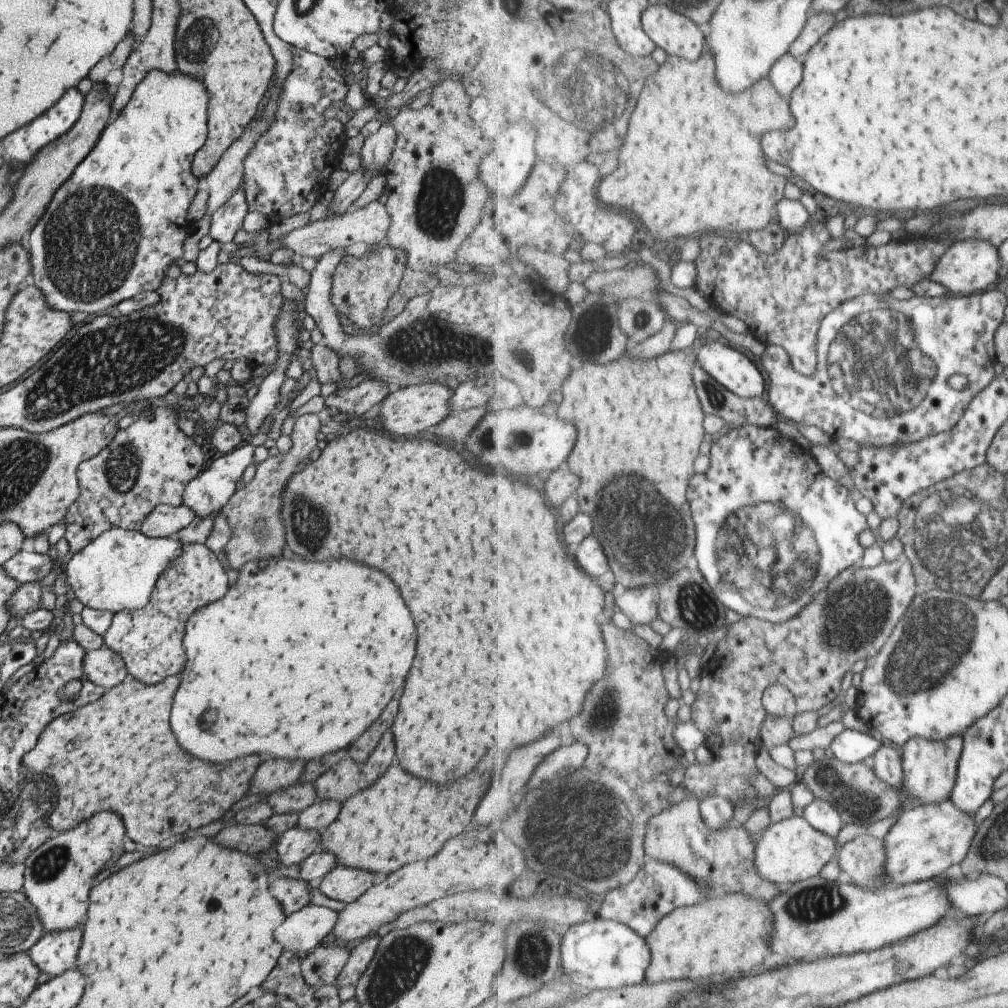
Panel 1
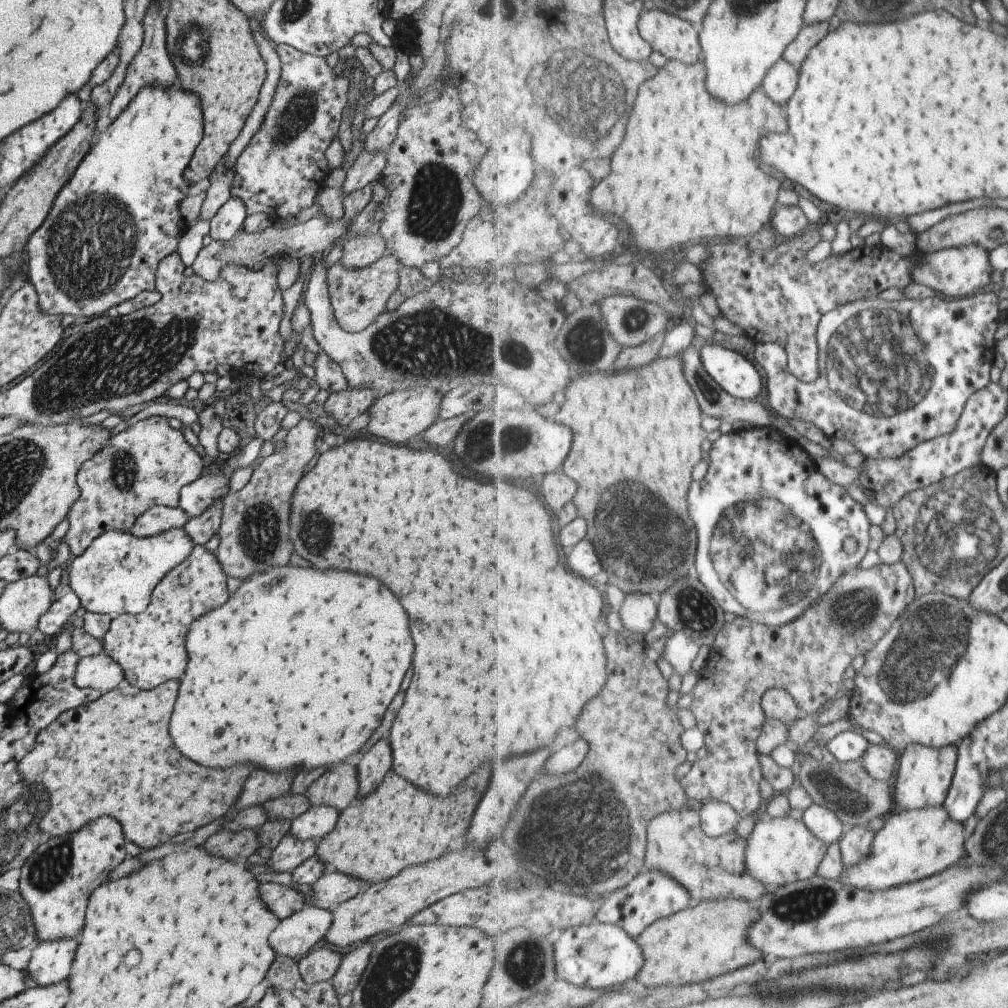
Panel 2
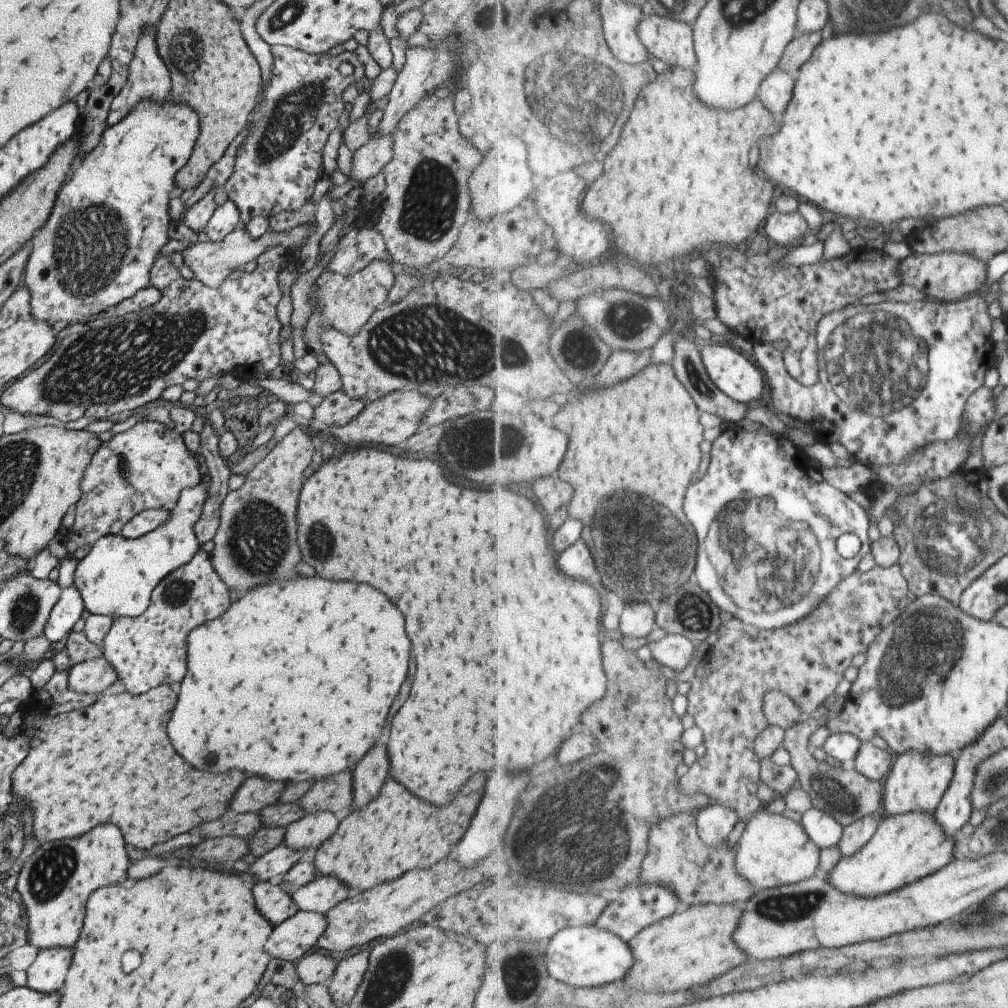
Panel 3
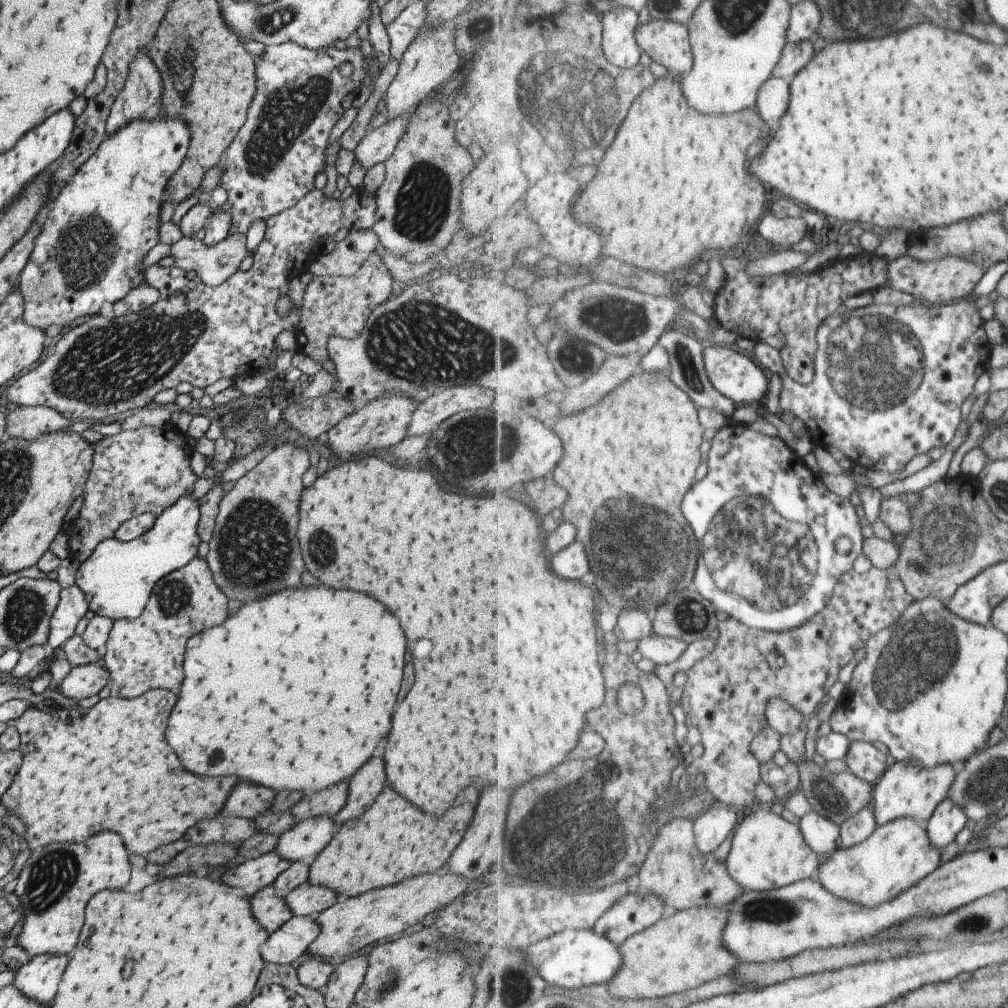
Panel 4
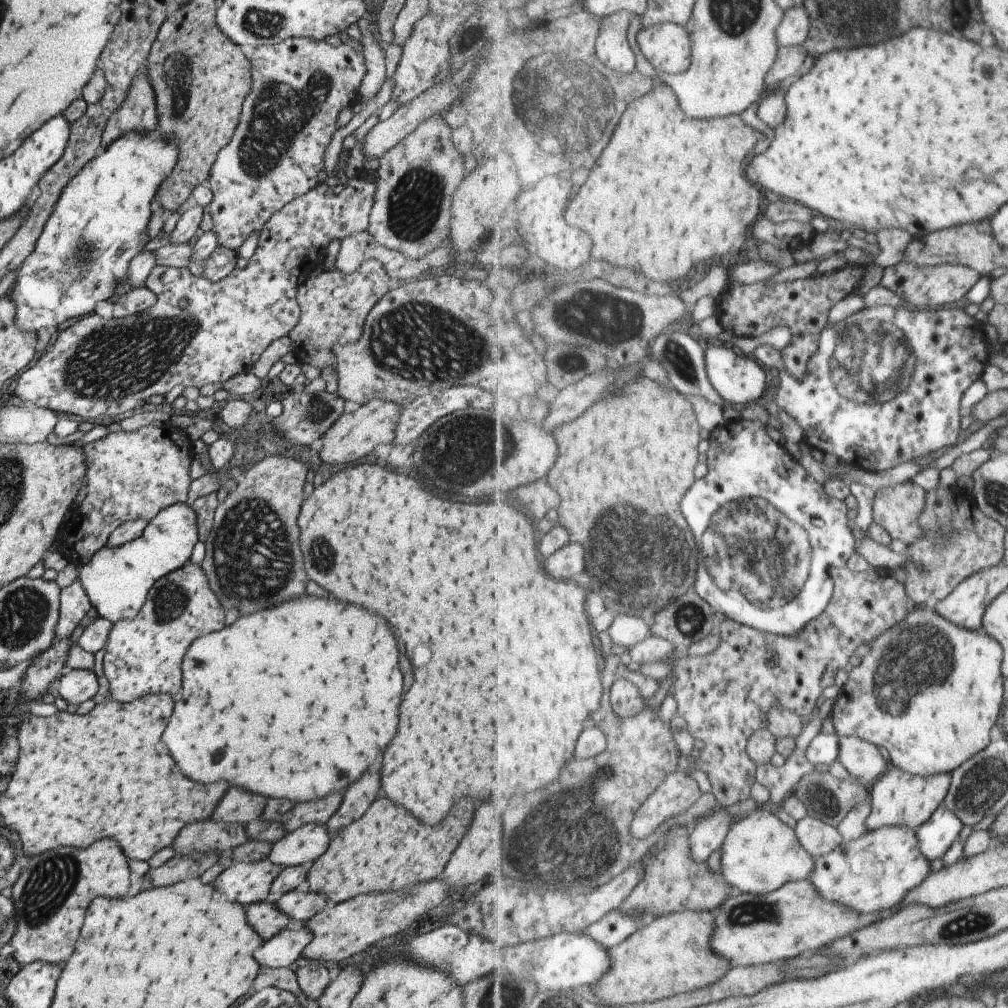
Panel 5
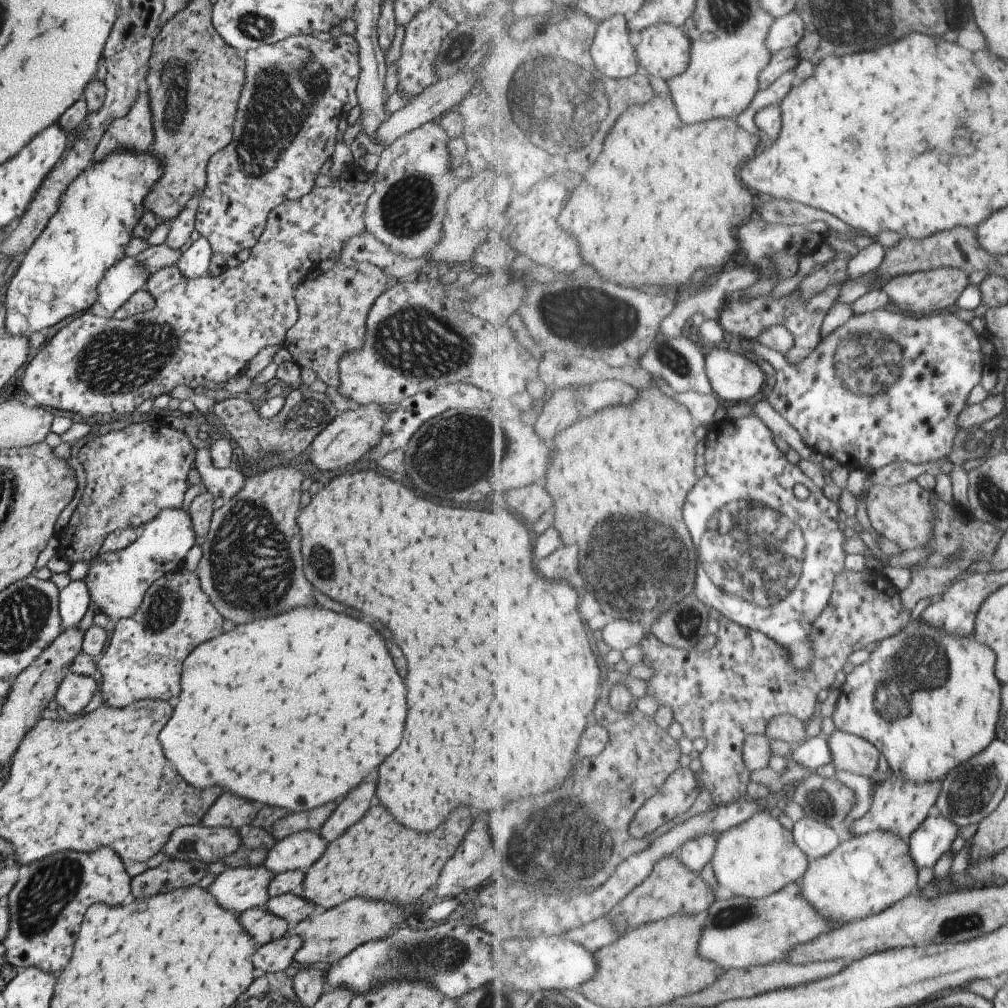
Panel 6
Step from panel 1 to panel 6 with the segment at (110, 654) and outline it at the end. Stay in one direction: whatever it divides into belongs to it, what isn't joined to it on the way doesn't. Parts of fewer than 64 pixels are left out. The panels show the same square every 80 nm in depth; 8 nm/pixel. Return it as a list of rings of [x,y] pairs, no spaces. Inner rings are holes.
[[[67,670],[57,685],[54,697],[62,714],[77,714],[91,700],[94,690],[94,680],[91,676],[78,675]]]

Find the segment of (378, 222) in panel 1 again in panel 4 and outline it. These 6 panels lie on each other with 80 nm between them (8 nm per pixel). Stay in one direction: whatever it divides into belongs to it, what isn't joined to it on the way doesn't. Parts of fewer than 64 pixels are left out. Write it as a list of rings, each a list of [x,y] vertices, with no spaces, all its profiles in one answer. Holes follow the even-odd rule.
[[[231,234],[217,242],[215,246],[205,246],[201,240],[182,237],[169,248],[169,256],[174,258],[172,266],[185,272],[196,273],[199,280],[207,286],[218,286],[238,270],[245,256],[251,255],[245,250],[245,237],[243,234]]]

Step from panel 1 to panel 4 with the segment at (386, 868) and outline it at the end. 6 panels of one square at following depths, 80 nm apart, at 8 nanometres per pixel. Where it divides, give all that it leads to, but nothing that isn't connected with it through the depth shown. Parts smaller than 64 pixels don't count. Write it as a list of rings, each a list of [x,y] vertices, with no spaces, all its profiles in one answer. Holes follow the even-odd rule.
[[[385,786],[365,814],[337,826],[331,841],[308,862],[307,881],[311,885],[325,884],[335,894],[357,896],[371,888],[397,884],[415,874],[435,872],[461,840],[471,822],[475,804],[477,790],[469,786],[457,794],[445,814],[439,818],[425,816],[419,808]]]

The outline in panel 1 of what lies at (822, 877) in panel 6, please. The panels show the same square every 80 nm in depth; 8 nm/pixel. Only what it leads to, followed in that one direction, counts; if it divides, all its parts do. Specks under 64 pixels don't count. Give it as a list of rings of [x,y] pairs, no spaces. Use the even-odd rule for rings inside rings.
[[[951,799],[943,800],[941,804],[906,807],[885,836],[888,861],[884,883],[907,885],[942,877],[943,872],[947,872],[951,866],[963,863],[969,855],[978,829],[975,814],[961,812]]]

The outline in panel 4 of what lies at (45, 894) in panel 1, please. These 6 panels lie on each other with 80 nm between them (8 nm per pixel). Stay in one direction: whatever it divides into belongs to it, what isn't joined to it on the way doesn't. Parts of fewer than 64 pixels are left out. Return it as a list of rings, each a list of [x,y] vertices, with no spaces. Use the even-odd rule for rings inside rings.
[[[97,832],[81,844],[51,843],[31,850],[12,893],[19,900],[23,925],[16,945],[29,958],[39,954],[71,954],[77,943],[88,901],[105,888],[123,888],[130,879],[129,862],[115,832]]]

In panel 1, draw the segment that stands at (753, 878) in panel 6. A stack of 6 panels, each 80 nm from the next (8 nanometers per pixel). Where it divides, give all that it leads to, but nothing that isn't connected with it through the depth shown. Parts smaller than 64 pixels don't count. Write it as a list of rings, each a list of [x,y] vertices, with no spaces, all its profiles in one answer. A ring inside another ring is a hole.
[[[804,816],[769,824],[756,838],[756,867],[778,886],[789,888],[795,883],[816,877],[829,860],[838,856],[839,847],[834,836],[817,830]]]

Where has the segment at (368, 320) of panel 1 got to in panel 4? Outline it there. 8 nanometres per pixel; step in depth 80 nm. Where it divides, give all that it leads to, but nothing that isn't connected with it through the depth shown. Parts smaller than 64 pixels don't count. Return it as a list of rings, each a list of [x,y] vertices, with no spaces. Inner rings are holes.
[[[375,254],[370,255],[369,258],[361,264],[359,270],[349,277],[317,276],[317,278],[312,278],[304,289],[301,306],[299,307],[299,323],[294,329],[297,352],[313,360],[315,363],[321,364],[327,360],[327,338],[329,338],[329,336],[337,336],[353,341],[369,320],[371,310],[376,308],[381,302],[387,300],[390,296],[392,292],[391,287],[392,278],[381,258]]]

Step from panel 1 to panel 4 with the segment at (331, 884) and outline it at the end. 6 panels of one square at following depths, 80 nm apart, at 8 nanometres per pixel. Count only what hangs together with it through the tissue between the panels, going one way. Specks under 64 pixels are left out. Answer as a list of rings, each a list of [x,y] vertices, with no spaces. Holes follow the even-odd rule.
[[[311,884],[296,887],[283,900],[294,917],[309,916],[313,918],[337,902],[333,890],[325,888],[323,885]]]

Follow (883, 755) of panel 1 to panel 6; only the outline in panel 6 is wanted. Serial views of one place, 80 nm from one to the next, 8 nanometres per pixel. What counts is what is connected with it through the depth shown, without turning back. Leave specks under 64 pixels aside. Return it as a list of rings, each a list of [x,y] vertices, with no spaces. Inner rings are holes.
[[[835,729],[829,736],[829,748],[837,770],[875,776],[881,762],[881,752],[869,740]]]

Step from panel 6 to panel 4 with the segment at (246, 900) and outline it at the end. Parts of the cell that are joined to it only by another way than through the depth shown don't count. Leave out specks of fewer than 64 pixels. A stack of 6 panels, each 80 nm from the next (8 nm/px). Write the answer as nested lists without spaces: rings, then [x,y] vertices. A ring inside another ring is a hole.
[[[274,850],[255,859],[248,859],[239,866],[231,867],[229,873],[219,879],[229,887],[239,888],[251,898],[255,893],[273,882],[290,866]]]

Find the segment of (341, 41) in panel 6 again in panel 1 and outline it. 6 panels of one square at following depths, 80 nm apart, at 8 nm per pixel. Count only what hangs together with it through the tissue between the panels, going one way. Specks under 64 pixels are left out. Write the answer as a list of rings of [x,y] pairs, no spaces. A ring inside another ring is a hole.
[[[295,47],[290,48],[292,65],[290,73],[282,84],[282,91],[278,97],[274,121],[269,128],[256,140],[250,153],[243,159],[242,183],[240,188],[244,192],[247,210],[259,212],[275,225],[289,216],[303,214],[329,190],[329,175],[339,169],[340,150],[347,137],[344,126],[335,119],[321,115],[333,102],[341,102],[348,85],[340,75],[340,71],[333,68],[332,61],[315,53],[307,52]]]

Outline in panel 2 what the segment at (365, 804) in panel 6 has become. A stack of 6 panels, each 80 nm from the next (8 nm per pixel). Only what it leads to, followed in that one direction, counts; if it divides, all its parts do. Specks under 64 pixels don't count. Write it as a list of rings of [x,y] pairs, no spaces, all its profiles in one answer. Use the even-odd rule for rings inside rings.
[[[379,740],[375,742],[359,760],[357,764],[357,782],[359,782],[359,794],[365,796],[373,790],[373,784],[377,786],[381,776],[389,770],[389,742]]]

